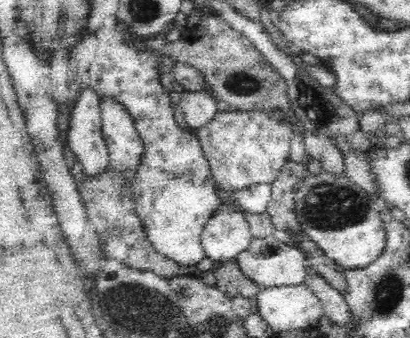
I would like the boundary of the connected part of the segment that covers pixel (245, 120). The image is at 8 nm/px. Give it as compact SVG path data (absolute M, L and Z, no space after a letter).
M237 110L217 111L197 136L208 158L217 185L227 192L237 192L246 186L270 185L277 178L289 156L289 143L293 137L289 124L282 117L284 111L276 110L273 116L267 111Z

